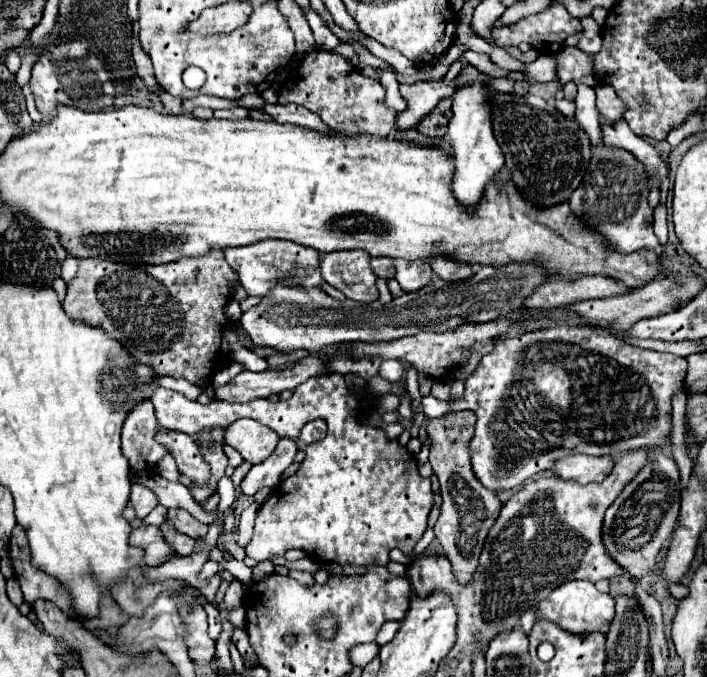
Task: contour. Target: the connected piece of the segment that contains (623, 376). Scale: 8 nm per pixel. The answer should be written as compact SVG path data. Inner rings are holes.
M563 324L563 328L539 328L539 332L527 332L527 336L515 336L515 340L503 340L503 344L497 344L493 352L483 356L479 362L479 368L465 380L465 392L459 400L451 402L453 410L473 410L477 416L475 422L475 434L469 444L471 452L471 466L475 472L475 478L479 482L495 492L511 490L531 478L537 472L553 468L555 460L561 460L569 454L591 454L591 456L621 456L629 450L637 448L651 448L651 446L661 446L661 448L671 448L671 398L683 388L687 374L687 360L679 358L675 354L663 354L655 350L643 350L637 346L627 344L625 340L619 340L611 336L609 332L595 332L595 328L571 328ZM517 412L523 414L523 418L517 418Z

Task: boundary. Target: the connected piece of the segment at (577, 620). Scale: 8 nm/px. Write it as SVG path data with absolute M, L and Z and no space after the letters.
M569 580L561 584L545 600L541 600L537 608L539 608L537 618L547 618L573 634L585 634L585 632L607 634L611 620L615 616L615 600L609 594L599 592L593 582L585 582L585 580Z

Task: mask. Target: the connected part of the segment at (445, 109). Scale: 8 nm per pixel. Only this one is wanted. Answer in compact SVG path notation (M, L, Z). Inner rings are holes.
M451 98L441 100L419 124L417 130L427 136L443 136L447 132L447 124L451 120Z

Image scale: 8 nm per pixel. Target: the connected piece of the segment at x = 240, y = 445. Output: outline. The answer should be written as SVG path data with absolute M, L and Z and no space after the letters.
M239 418L229 428L225 428L225 444L233 446L243 460L251 464L259 464L267 460L275 446L279 442L279 436L275 432L251 418Z

